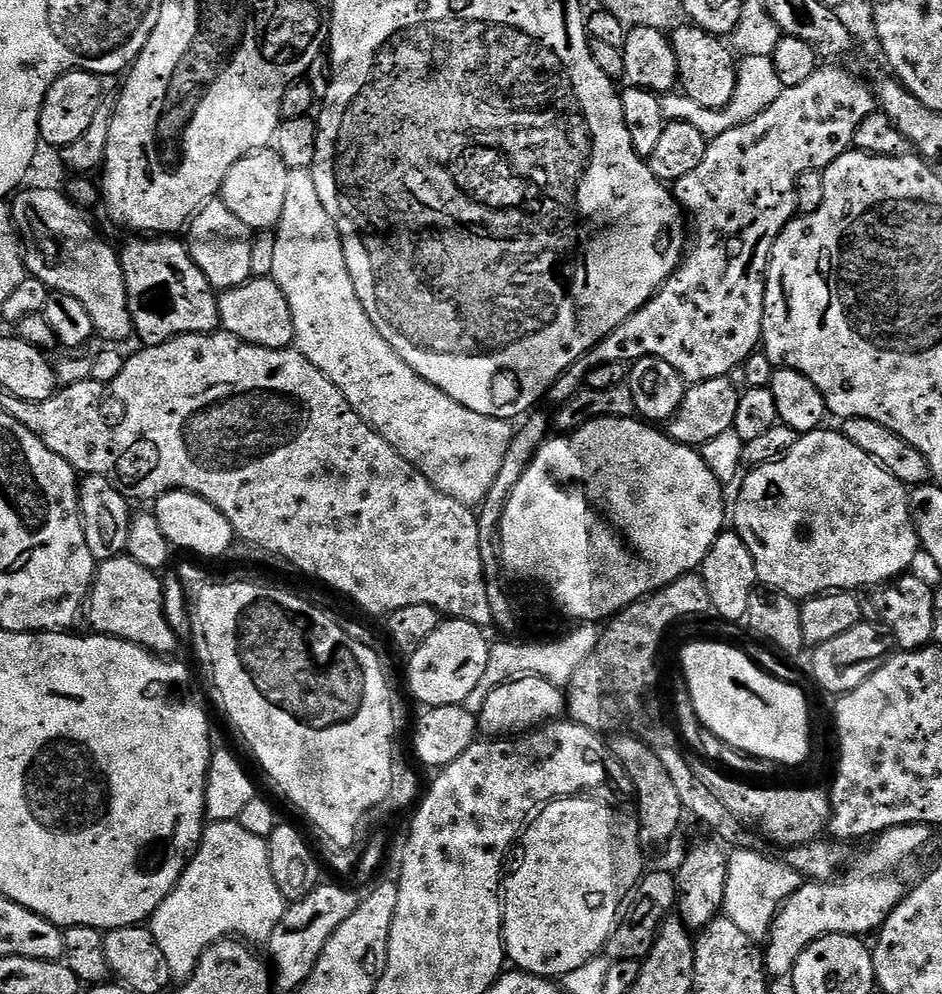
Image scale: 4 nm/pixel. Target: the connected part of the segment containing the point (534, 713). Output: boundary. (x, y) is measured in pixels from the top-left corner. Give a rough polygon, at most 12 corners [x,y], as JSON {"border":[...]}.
{"border":[[507,680],[486,698],[478,728],[515,738],[559,721],[564,688]]}

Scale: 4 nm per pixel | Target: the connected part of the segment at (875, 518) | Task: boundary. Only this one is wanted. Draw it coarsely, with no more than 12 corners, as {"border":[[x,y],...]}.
{"border":[[843,431],[741,479],[763,587],[875,589],[921,555],[909,489]]}

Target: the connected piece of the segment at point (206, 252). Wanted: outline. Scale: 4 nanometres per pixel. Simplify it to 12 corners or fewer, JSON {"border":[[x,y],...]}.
{"border":[[217,198],[187,225],[190,258],[217,290],[253,279],[253,229]]}

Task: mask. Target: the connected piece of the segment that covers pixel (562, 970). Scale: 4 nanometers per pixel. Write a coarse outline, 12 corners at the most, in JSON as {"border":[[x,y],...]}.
{"border":[[595,798],[544,805],[502,880],[504,954],[563,978],[645,875]]}

